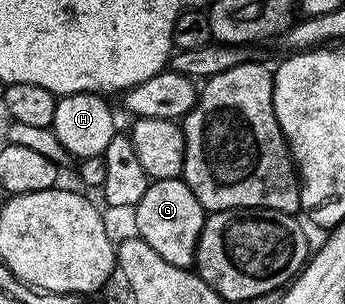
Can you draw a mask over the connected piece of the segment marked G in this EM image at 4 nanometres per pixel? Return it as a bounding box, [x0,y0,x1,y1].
[134,177,206,269]

